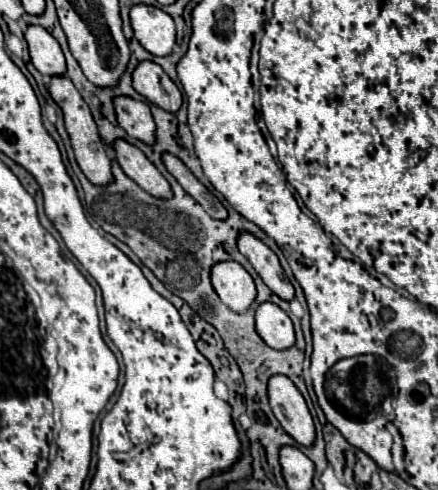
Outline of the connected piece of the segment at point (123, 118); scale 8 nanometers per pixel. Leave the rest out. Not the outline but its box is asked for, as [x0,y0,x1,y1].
[114,97,156,145]

